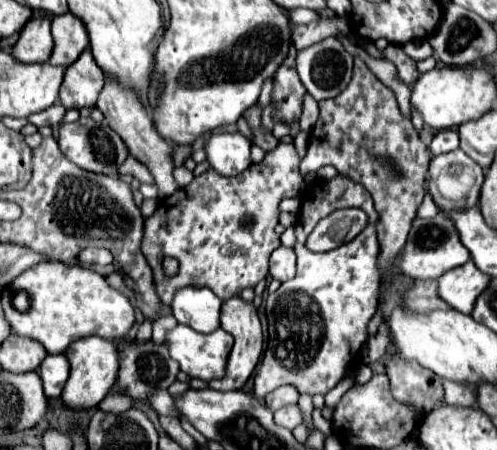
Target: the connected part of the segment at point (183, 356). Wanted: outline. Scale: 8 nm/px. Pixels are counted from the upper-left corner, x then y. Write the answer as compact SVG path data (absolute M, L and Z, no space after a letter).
M179 324L167 334L165 340L169 344L171 356L181 364L181 370L185 374L189 374L191 378L199 378L199 380L205 380L205 382L223 378L225 366L227 366L227 358L229 358L229 350L233 346L233 336L227 334L225 330L217 328L211 334L201 334L201 332L195 332L193 328L189 328L189 326Z

